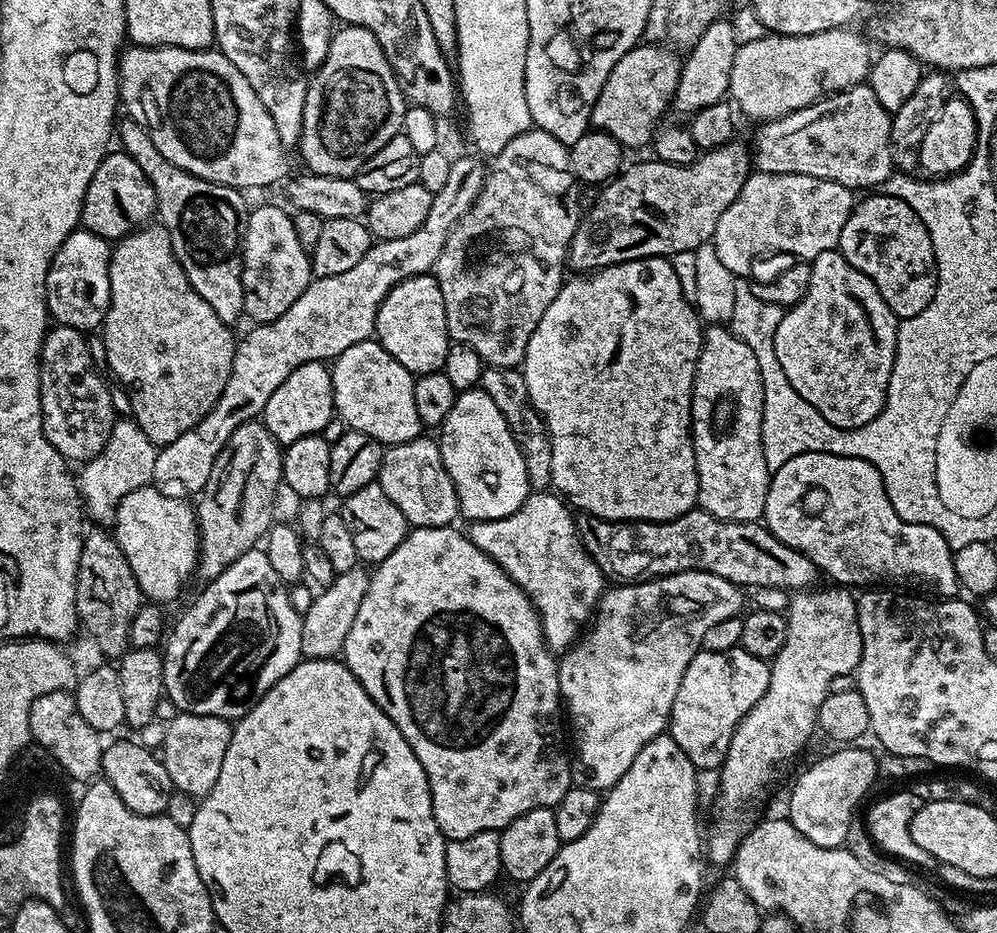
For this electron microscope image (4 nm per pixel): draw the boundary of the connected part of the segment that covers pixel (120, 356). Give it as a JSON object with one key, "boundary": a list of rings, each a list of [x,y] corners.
{"boundary":[[[144,226],[139,230],[129,232],[127,236],[120,237],[111,245],[108,258],[110,302],[108,303],[108,312],[104,315],[102,333],[104,332],[104,356],[108,359],[108,368],[116,375],[116,378],[114,378],[115,383],[121,386],[125,394],[129,396],[131,419],[136,421],[137,426],[150,437],[153,444],[163,446],[174,442],[174,438],[178,438],[184,432],[188,432],[203,416],[209,415],[213,411],[212,407],[214,409],[217,407],[223,394],[223,388],[227,384],[227,379],[230,378],[238,340],[235,335],[232,337],[233,329],[224,324],[222,318],[218,318],[218,314],[214,314],[214,310],[210,310],[210,302],[206,302],[198,294],[198,290],[194,290],[190,286],[190,282],[174,254],[170,238],[166,234],[157,232],[152,229],[152,226]]]}

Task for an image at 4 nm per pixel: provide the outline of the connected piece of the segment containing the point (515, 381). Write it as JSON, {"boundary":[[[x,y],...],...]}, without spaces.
{"boundary":[[[485,367],[478,388],[490,398],[494,398],[494,406],[502,410],[502,418],[506,418],[506,426],[510,426],[526,462],[529,489],[532,492],[549,491],[552,488],[552,439],[540,412],[530,402],[523,371],[519,367]]]}

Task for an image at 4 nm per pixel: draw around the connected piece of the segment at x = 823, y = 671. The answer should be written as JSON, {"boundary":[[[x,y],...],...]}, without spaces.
{"boundary":[[[828,586],[815,590],[800,590],[788,604],[788,612],[784,616],[784,641],[782,650],[770,662],[768,673],[770,682],[766,686],[766,694],[758,698],[758,702],[742,718],[742,722],[734,730],[730,738],[728,753],[724,755],[724,763],[718,769],[720,786],[714,802],[714,818],[710,832],[704,840],[704,852],[716,866],[727,867],[735,859],[737,846],[749,831],[748,818],[754,804],[765,794],[770,784],[776,780],[776,767],[792,760],[817,731],[816,715],[818,706],[826,699],[831,680],[836,675],[853,675],[862,658],[862,634],[856,617],[857,597],[851,596],[844,586]]]}

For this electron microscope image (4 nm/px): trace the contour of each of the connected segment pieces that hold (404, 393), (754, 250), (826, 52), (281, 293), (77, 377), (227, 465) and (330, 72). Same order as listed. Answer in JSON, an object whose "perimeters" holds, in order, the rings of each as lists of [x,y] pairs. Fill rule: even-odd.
{"perimeters":[[[[375,339],[363,340],[331,361],[332,407],[354,432],[370,434],[378,443],[391,446],[421,435],[418,409],[414,407],[414,376]]],[[[753,171],[740,187],[738,198],[726,206],[716,223],[710,248],[718,254],[718,262],[722,262],[722,266],[726,266],[733,276],[743,278],[752,268],[752,259],[763,252],[789,252],[792,258],[802,257],[802,248],[798,243],[798,238],[804,238],[804,231],[800,229],[800,212],[806,212],[806,194],[814,194],[812,190],[820,194],[822,181],[822,178],[806,174]]],[[[831,28],[809,36],[760,34],[764,36],[745,44],[743,41],[734,54],[732,69],[728,71],[731,103],[754,122],[757,115],[775,115],[797,105],[804,110],[825,94],[835,94],[853,84],[865,83],[874,56],[868,53],[867,42],[852,31],[856,30]]],[[[256,208],[249,214],[248,220],[246,216],[246,219],[242,224],[242,263],[240,265],[240,281],[244,287],[244,310],[249,317],[251,315],[253,316],[253,321],[267,322],[279,318],[279,316],[281,316],[286,310],[290,310],[290,306],[300,297],[302,290],[306,290],[306,286],[311,280],[313,280],[313,278],[312,261],[310,259],[309,249],[304,248],[302,242],[298,242],[298,234],[294,234],[292,216],[289,215],[289,213],[284,213],[280,208]]],[[[49,327],[40,347],[40,413],[42,430],[65,461],[93,460],[106,446],[118,413],[110,400],[110,387],[92,365],[85,333],[77,328]]],[[[259,419],[246,420],[248,421],[245,424],[240,424],[233,432],[227,433],[226,446],[218,454],[203,492],[199,493],[197,500],[200,501],[195,501],[194,504],[196,527],[200,529],[198,576],[204,582],[218,578],[218,574],[222,574],[222,570],[231,566],[242,553],[257,547],[274,523],[272,495],[276,492],[276,483],[281,483],[284,474],[282,445],[272,437],[270,430],[266,430],[266,426]]],[[[357,24],[340,26],[332,33],[328,53],[320,67],[311,73],[312,81],[307,81],[304,90],[304,109],[302,110],[302,134],[298,153],[304,159],[309,173],[314,176],[355,177],[360,167],[367,165],[378,145],[389,134],[403,129],[404,114],[401,105],[392,104],[400,92],[400,84],[392,73],[392,64],[384,53],[381,37],[368,28]]]]}

